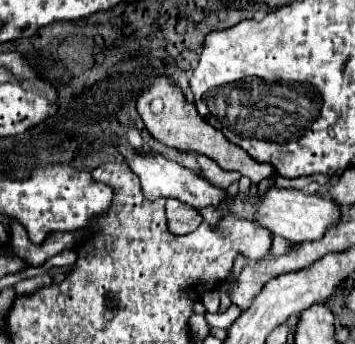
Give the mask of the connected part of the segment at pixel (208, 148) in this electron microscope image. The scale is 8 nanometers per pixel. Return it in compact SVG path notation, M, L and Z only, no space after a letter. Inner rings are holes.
M156 76L152 78L150 86L142 90L142 94L136 100L136 110L140 114L140 118L144 120L146 130L164 146L176 148L178 152L196 152L196 154L204 154L208 158L212 158L214 162L218 162L218 166L222 170L236 170L242 176L248 176L252 180L252 184L258 184L264 178L272 178L274 176L274 166L268 162L256 162L254 158L250 158L242 148L238 148L236 144L232 144L230 140L226 140L226 136L220 134L220 130L216 130L214 126L210 126L196 110L196 106L192 102L186 102L182 90L168 78L168 76ZM152 100L156 100L155 111L151 108Z

